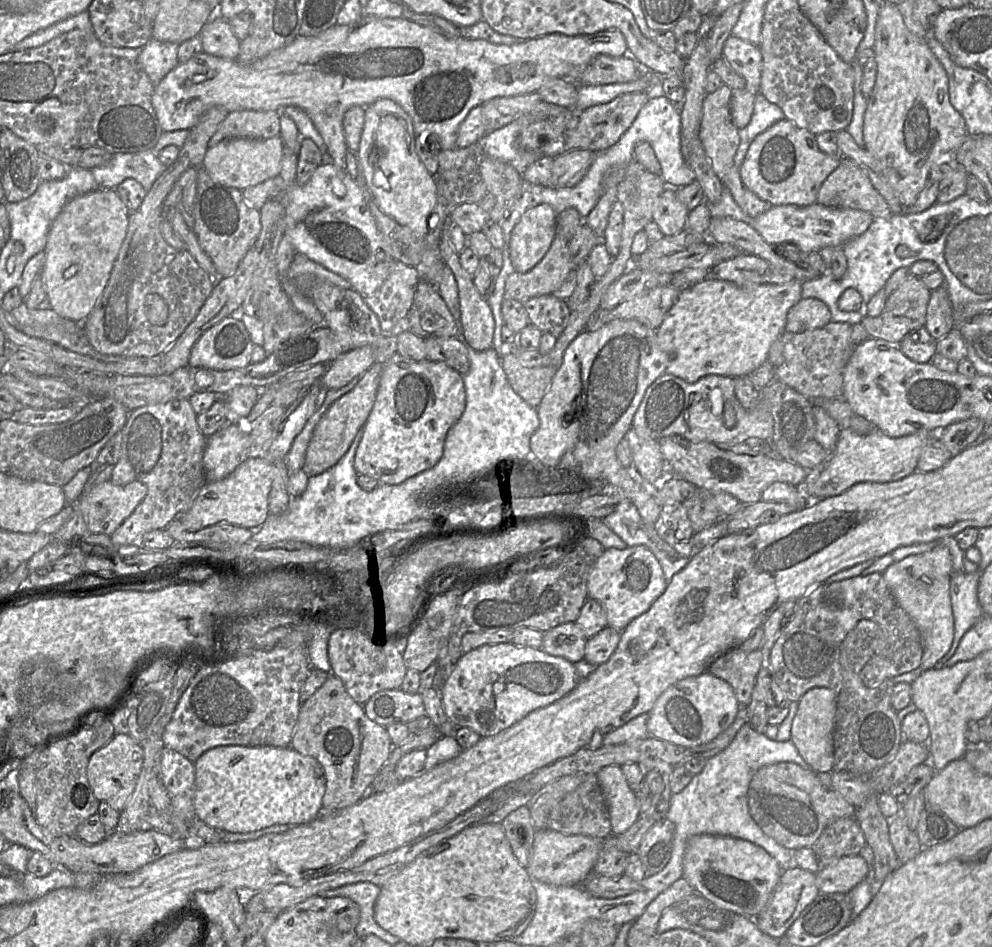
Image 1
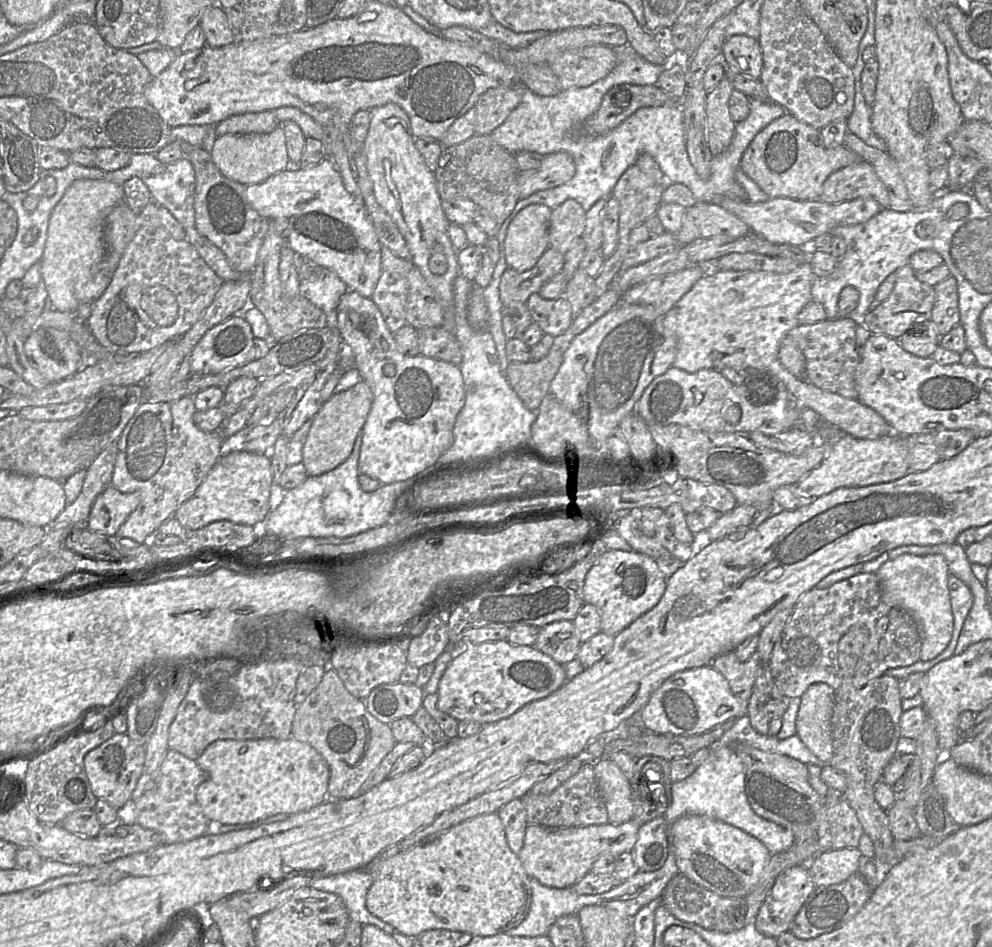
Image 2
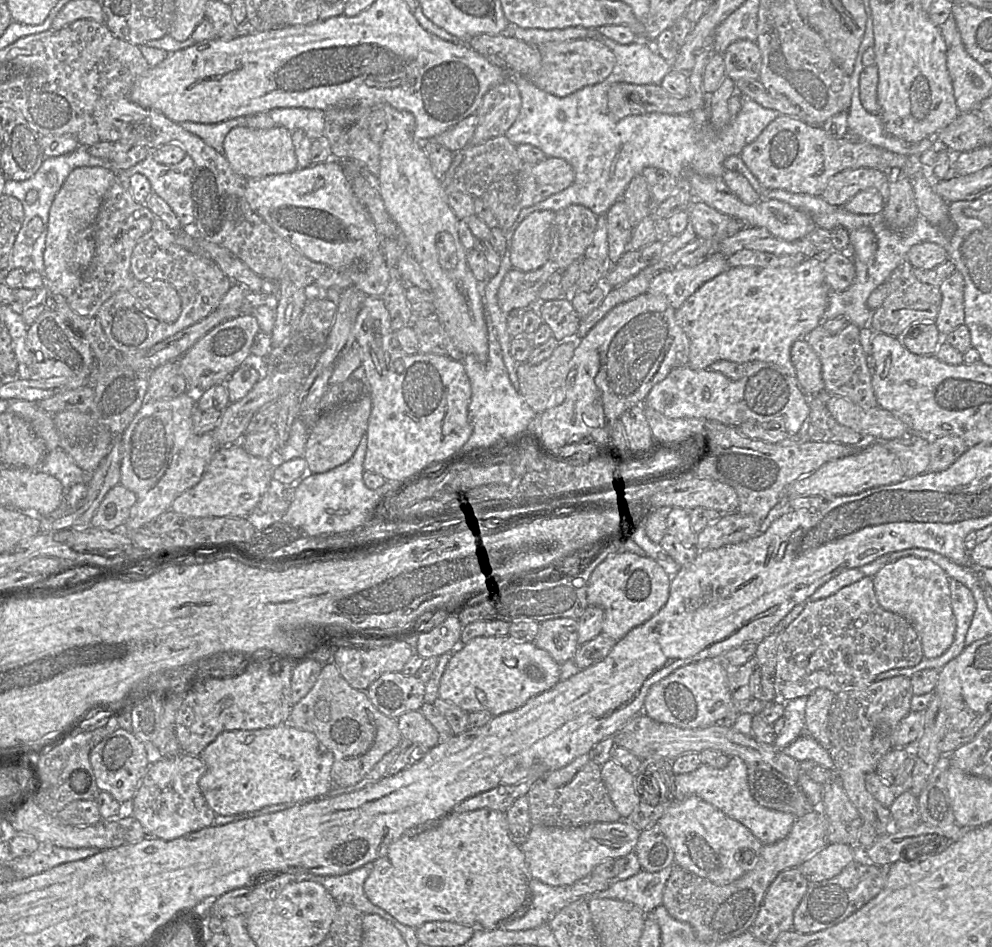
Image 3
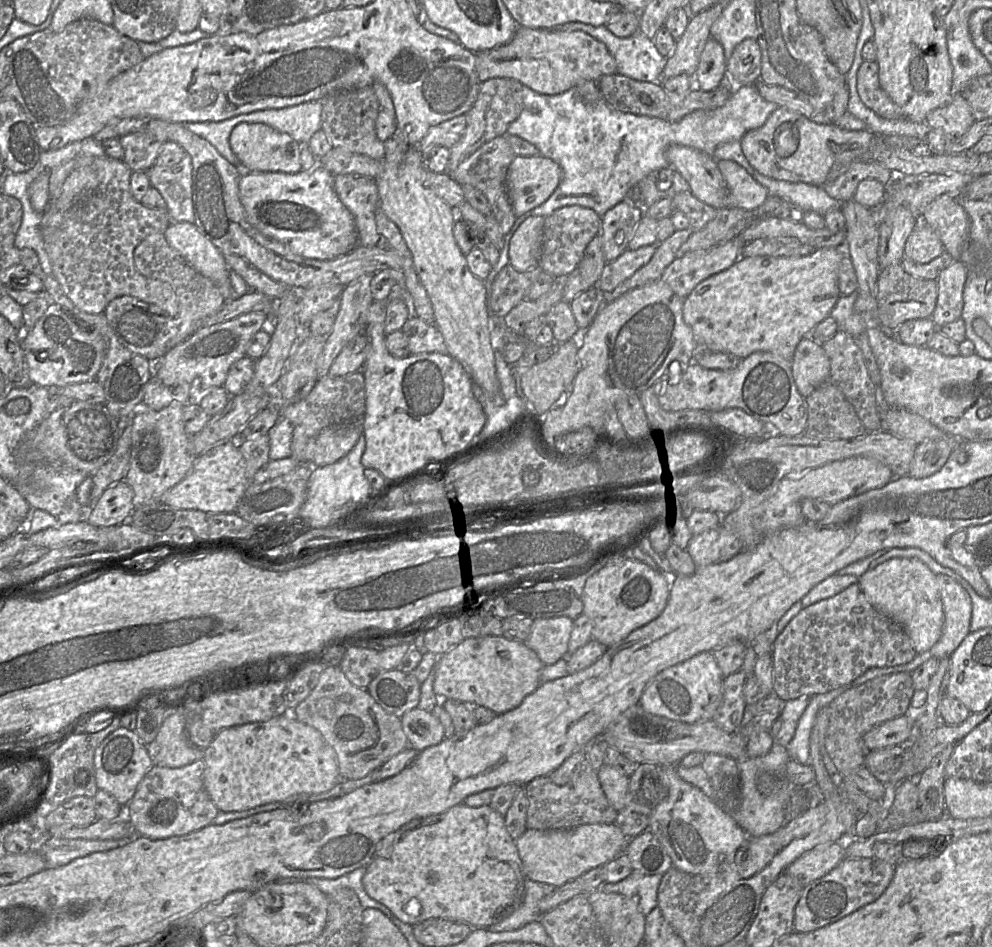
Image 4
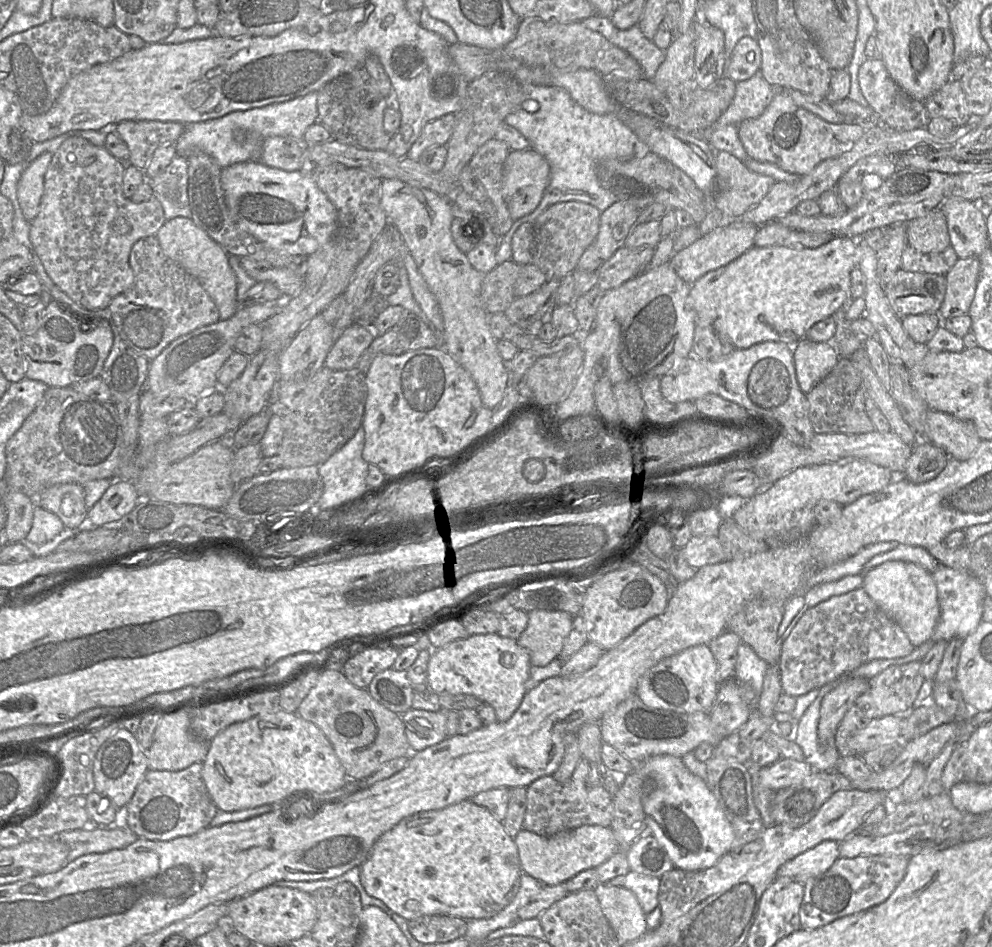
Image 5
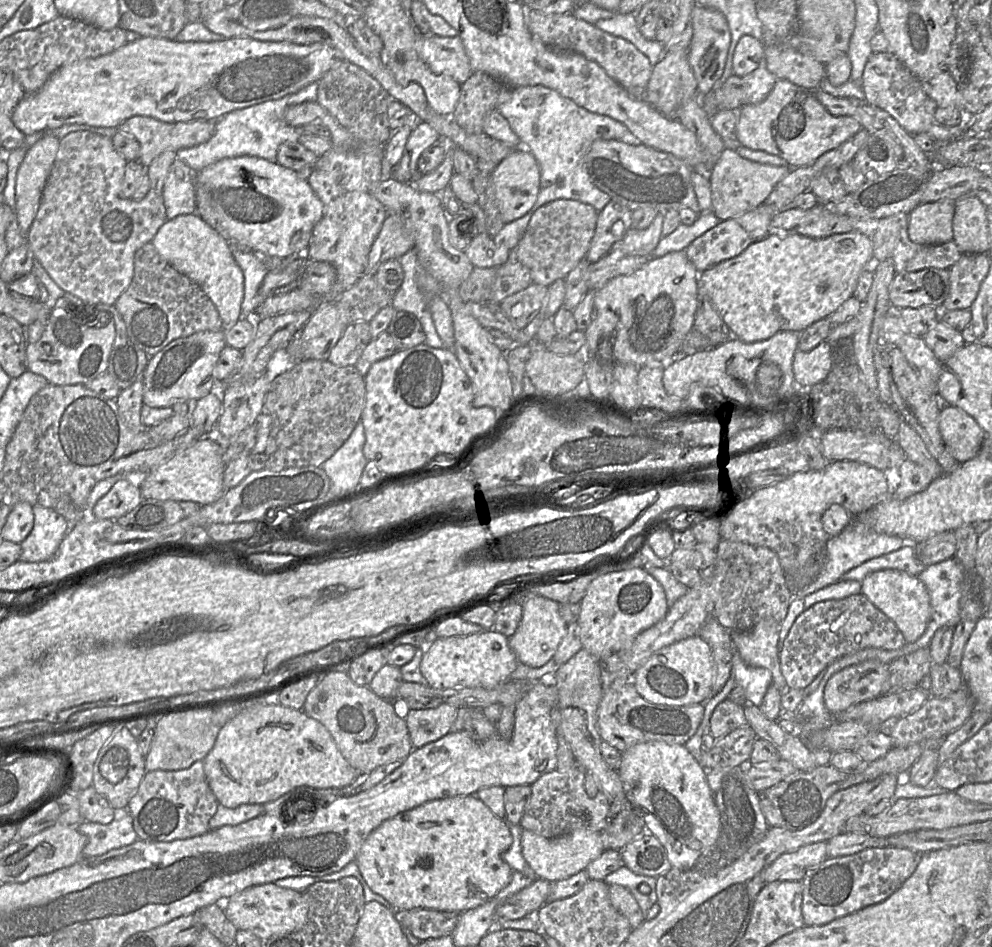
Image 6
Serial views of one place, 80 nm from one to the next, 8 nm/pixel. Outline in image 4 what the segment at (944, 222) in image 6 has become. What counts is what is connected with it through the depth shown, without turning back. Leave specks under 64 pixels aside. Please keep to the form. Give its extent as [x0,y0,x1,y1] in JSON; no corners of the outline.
[904,219,945,264]

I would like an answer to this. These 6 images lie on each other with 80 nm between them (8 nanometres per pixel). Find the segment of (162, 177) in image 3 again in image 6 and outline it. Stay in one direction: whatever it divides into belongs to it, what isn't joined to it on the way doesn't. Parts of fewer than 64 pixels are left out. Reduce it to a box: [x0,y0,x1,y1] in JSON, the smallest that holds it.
[162,158,195,220]

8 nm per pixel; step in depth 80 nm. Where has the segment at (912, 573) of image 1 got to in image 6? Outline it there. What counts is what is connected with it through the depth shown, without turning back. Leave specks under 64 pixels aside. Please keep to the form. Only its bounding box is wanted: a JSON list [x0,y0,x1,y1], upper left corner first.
[862,570,931,643]

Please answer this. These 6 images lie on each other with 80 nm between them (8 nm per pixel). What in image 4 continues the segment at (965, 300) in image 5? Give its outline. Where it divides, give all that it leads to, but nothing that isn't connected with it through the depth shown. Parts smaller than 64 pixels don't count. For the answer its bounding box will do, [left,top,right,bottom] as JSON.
[931,261,967,328]

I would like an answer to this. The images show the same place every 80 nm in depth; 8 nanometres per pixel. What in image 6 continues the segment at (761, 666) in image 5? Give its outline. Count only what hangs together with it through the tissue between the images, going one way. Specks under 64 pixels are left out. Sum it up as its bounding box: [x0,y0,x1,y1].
[732,650,772,706]

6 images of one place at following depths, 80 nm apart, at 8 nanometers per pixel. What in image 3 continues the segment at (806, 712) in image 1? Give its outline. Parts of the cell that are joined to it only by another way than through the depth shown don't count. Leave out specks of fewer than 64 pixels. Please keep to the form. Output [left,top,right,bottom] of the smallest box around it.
[805,688,835,750]

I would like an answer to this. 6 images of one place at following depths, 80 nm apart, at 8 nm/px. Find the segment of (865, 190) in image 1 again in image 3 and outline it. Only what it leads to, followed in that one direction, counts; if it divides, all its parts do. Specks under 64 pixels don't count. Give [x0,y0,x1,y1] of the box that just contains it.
[821,166,889,206]

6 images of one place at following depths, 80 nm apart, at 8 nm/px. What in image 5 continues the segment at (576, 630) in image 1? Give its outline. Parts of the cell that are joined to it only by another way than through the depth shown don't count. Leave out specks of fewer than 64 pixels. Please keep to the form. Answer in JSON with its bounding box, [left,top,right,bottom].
[518,610,573,666]

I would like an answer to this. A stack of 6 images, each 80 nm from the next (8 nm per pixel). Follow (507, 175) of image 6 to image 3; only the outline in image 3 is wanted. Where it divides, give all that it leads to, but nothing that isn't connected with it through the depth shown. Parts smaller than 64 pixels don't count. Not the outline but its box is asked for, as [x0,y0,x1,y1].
[517,157,574,209]

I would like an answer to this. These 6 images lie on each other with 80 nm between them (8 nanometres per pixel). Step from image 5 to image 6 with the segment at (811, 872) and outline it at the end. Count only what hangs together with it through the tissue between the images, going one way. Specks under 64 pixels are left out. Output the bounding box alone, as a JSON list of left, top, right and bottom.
[763,841,827,883]

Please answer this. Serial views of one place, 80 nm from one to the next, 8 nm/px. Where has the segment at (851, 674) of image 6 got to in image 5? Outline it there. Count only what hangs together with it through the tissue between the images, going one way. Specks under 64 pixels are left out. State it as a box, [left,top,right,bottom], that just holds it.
[817,677,868,745]

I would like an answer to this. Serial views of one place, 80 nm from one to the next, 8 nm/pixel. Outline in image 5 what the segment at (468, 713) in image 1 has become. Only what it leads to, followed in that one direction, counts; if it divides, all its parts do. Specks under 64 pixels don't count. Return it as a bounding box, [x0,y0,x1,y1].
[427,633,531,722]

